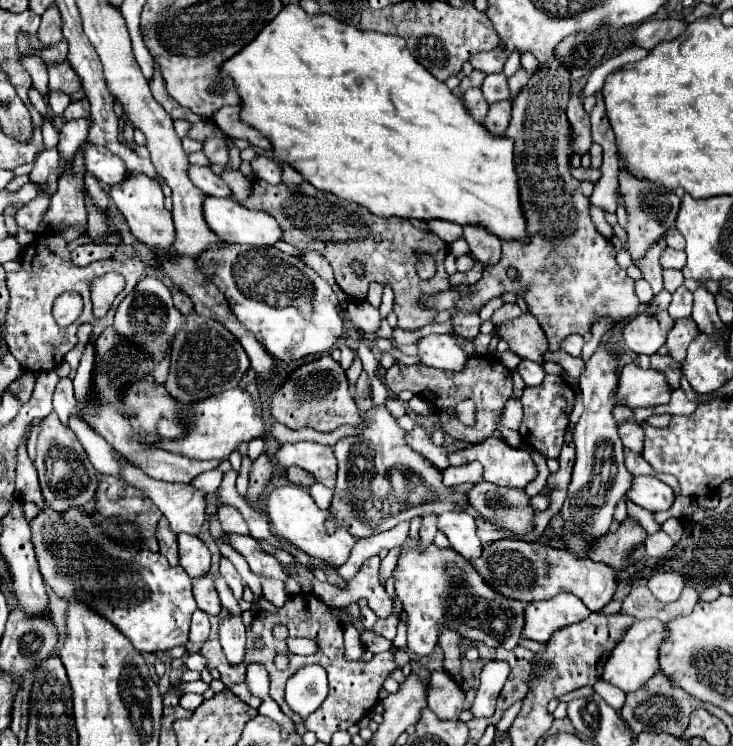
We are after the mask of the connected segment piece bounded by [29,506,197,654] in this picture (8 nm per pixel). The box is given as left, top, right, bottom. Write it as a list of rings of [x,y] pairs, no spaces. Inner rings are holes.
[[[45,506],[29,522],[29,526],[33,532],[33,544],[35,544],[43,580],[61,598],[71,600],[77,596],[79,600],[89,604],[95,612],[103,614],[109,622],[113,622],[141,654],[163,652],[179,644],[187,644],[191,614],[197,610],[197,602],[191,592],[193,580],[187,578],[187,572],[181,570],[181,566],[175,566],[175,568],[169,566],[163,554],[155,554],[147,550],[143,544],[141,548],[135,548],[107,538],[103,530],[93,522],[91,514],[83,512],[81,508],[69,508],[67,512],[59,514]]]

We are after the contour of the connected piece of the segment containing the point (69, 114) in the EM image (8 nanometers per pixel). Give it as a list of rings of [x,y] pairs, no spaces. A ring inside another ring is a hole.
[[[79,100],[79,102],[71,102],[65,112],[63,112],[63,118],[65,120],[77,120],[77,118],[87,118],[89,114],[89,100]]]

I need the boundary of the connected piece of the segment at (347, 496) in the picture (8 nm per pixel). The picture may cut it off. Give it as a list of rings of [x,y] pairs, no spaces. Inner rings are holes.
[[[385,404],[371,406],[365,414],[365,428],[355,436],[345,436],[333,446],[335,458],[339,462],[339,474],[337,474],[337,486],[335,496],[329,512],[333,514],[333,520],[327,522],[329,530],[333,532],[335,526],[345,526],[355,538],[367,538],[385,530],[391,530],[403,520],[411,520],[415,516],[427,516],[427,514],[441,514],[447,510],[463,512],[467,502],[467,492],[455,492],[453,488],[447,488],[443,484],[443,472],[437,470],[433,464],[429,464],[421,454],[411,450],[405,442],[405,430],[399,428],[397,420],[391,416]]]

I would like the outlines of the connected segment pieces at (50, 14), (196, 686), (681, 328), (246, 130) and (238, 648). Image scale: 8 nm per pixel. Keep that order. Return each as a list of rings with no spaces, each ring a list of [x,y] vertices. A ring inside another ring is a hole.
[[[55,2],[45,10],[41,16],[41,28],[39,28],[39,38],[45,46],[53,46],[63,38],[63,24],[59,18],[59,8]]]
[[[197,680],[194,682],[189,682],[189,683],[183,683],[181,686],[178,687],[178,692],[179,693],[198,693],[198,694],[203,694],[206,690],[210,688],[210,684],[207,684],[203,682],[202,680]]]
[[[675,322],[673,330],[669,332],[669,354],[677,360],[683,362],[683,358],[687,356],[687,346],[697,338],[699,330],[695,326],[695,322]]]
[[[223,106],[215,116],[213,122],[227,134],[235,138],[247,140],[251,146],[255,144],[261,150],[271,150],[271,142],[267,136],[263,136],[259,130],[251,128],[249,124],[241,122],[241,108],[239,106]]]
[[[223,614],[219,620],[219,642],[231,666],[245,662],[245,626],[239,616]]]

